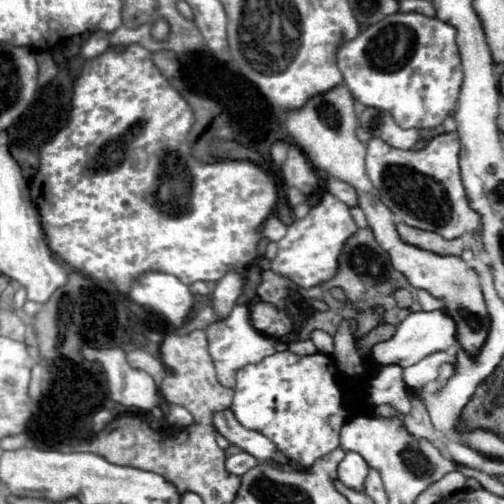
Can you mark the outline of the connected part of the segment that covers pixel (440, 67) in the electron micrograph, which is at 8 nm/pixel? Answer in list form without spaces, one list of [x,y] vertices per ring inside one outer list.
[[[397,11],[343,43],[337,67],[359,103],[387,111],[399,127],[431,129],[457,107],[463,75],[455,35],[457,29],[437,17]]]

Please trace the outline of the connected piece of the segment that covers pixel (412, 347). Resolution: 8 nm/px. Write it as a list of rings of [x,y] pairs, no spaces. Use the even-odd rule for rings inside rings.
[[[445,309],[417,311],[417,313],[411,313],[403,323],[397,325],[393,339],[377,343],[371,349],[371,357],[377,365],[397,363],[401,367],[409,367],[409,365],[419,363],[427,355],[437,353],[437,351],[447,351],[453,345],[457,345],[457,323],[453,323],[453,317]]]

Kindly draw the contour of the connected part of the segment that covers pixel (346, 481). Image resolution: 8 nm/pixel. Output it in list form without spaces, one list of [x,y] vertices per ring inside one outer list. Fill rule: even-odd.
[[[349,451],[345,453],[345,459],[337,467],[337,477],[345,487],[353,491],[365,491],[365,479],[369,475],[369,469],[371,467],[365,463],[361,455]]]

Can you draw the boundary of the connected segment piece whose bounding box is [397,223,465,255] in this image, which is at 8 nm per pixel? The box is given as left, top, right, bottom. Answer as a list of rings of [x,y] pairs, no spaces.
[[[405,223],[397,225],[397,231],[401,235],[401,239],[409,245],[415,245],[419,249],[427,249],[433,251],[437,255],[461,255],[465,245],[461,239],[453,239],[447,241],[437,233],[429,233],[429,231],[417,231],[415,227],[407,227]]]

